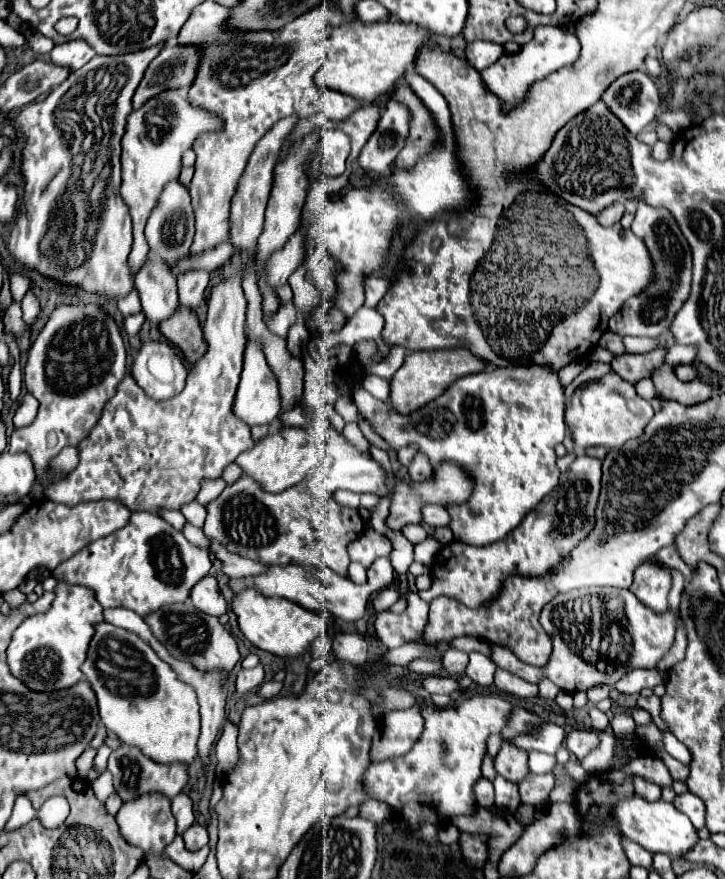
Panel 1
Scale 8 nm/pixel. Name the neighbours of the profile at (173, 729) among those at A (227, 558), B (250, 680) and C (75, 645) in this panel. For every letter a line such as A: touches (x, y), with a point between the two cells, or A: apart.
A: apart
B: apart
C: touches (87, 648)

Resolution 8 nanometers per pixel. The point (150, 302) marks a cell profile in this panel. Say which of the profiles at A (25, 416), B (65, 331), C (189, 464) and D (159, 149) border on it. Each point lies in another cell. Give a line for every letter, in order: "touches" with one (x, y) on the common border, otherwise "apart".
A: apart
B: apart
C: apart
D: touches (141, 265)

